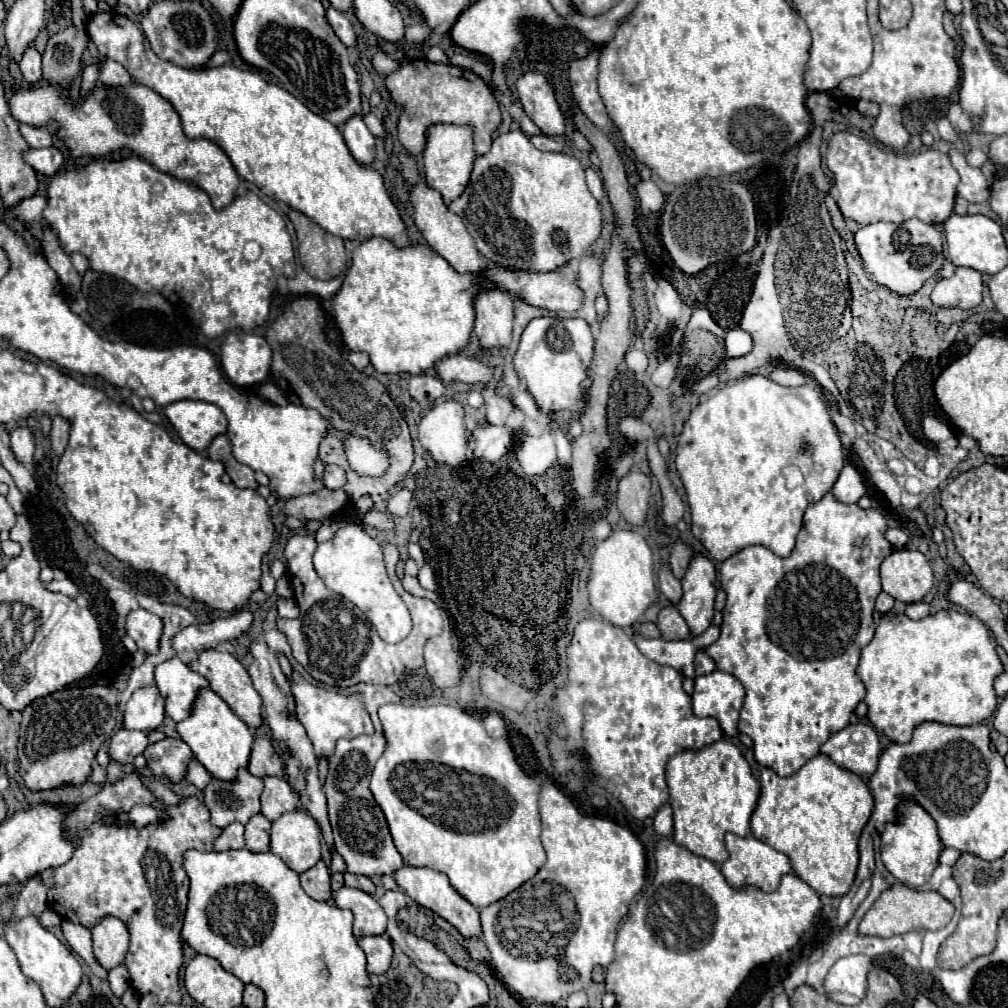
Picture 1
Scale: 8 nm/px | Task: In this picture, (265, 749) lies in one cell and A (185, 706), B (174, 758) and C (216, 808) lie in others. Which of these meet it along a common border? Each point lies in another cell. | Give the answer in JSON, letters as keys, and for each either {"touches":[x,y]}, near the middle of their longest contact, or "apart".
{"A":"apart","B":"apart","C":{"touches":[253,774]}}

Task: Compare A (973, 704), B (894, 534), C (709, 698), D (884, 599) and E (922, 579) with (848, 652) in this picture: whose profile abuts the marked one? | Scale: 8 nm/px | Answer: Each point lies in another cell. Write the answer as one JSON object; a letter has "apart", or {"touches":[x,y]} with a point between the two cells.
{"A":{"touches":[859,660]},"B":{"touches":[887,539]},"C":{"touches":[744,694]},"D":{"touches":[875,600]},"E":{"touches":[879,570]}}

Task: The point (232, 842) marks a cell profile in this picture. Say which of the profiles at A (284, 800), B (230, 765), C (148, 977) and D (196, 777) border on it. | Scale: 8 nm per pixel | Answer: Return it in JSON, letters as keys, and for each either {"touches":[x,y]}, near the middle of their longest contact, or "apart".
{"A":"apart","B":"apart","C":{"touches":[216,839]},"D":"apart"}

